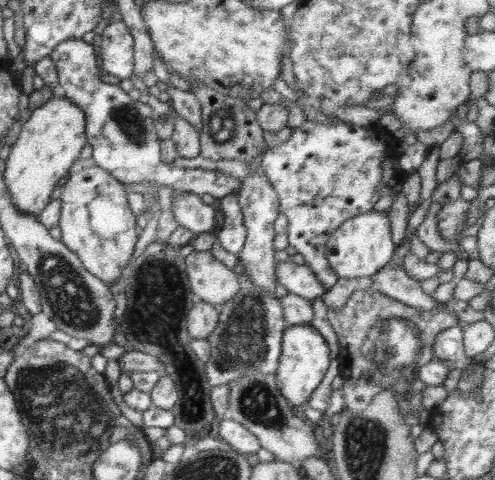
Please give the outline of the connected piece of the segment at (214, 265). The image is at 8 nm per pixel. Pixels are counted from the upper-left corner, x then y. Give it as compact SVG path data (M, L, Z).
M192 251L185 257L185 265L190 289L200 301L221 308L240 291L236 272L216 260L210 251Z

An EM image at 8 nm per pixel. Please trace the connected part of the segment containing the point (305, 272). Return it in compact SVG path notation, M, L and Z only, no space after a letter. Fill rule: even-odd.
M291 259L276 263L275 279L278 279L278 283L284 286L288 293L304 299L323 298L328 292L308 266L294 263Z

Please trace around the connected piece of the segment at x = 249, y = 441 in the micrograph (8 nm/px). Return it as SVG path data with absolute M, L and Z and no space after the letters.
M223 418L219 424L219 433L223 445L240 454L256 454L261 448L258 437L231 418Z

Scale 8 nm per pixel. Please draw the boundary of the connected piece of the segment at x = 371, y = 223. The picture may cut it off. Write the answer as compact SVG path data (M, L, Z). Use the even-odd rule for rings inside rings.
M369 211L346 220L340 228L330 234L326 241L325 255L332 270L339 278L347 280L372 277L392 259L396 250L391 237L388 213Z

